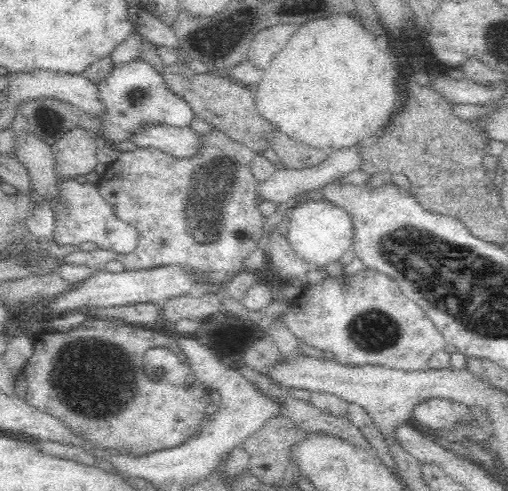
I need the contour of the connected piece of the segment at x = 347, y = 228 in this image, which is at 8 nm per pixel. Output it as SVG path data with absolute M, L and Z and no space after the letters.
M307 200L294 203L288 211L287 236L289 245L297 253L297 257L307 265L326 267L328 264L337 262L341 255L351 245L351 221L347 213L325 200Z

